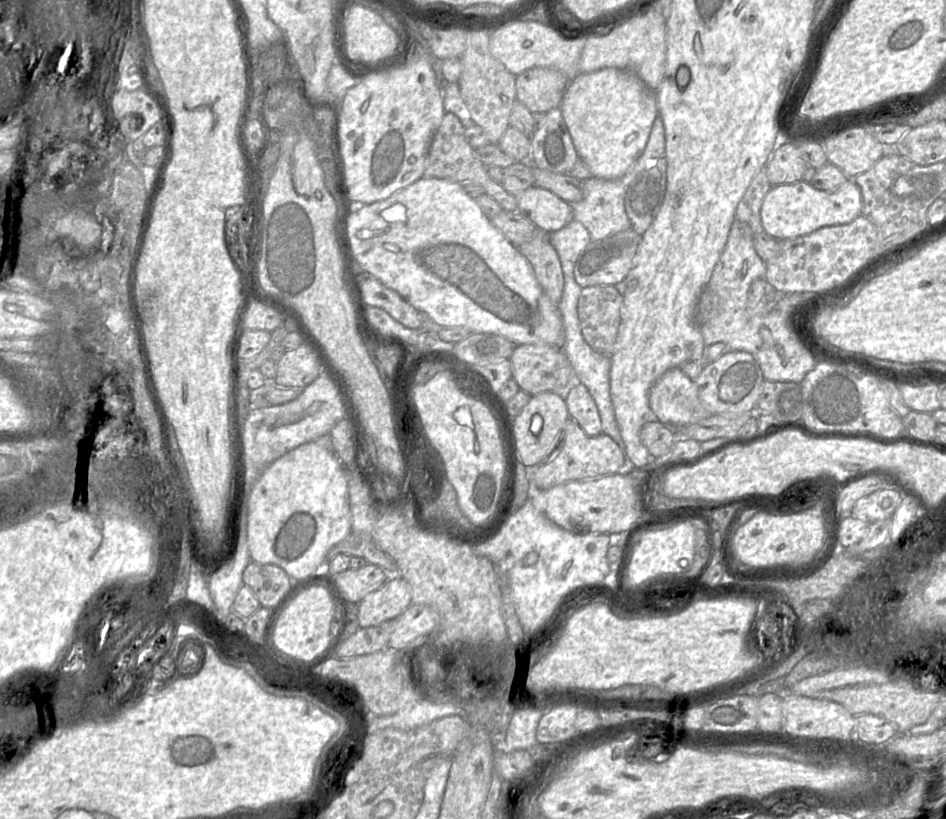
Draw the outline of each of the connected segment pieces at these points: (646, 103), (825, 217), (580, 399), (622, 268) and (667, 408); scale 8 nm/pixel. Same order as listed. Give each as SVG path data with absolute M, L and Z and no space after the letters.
M603 68L582 73L569 82L559 108L567 125L579 159L585 162L593 177L621 178L644 151L655 119L658 116L656 93L634 72Z
M848 179L835 191L820 190L801 180L772 186L762 203L761 219L765 232L778 240L788 240L825 226L848 224L861 215L862 207L861 189L853 179Z
M582 383L576 384L568 393L565 403L569 417L589 436L602 433L602 424L596 403L588 388Z
M630 227L604 239L590 241L575 262L575 281L584 288L594 285L615 285L624 280L632 267L641 238L642 236Z
M679 368L665 372L649 391L649 406L657 420L668 427L683 427L707 418L698 387Z

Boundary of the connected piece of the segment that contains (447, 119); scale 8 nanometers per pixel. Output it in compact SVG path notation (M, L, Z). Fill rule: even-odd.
M445 112L440 126L431 141L424 170L426 178L442 178L458 183L474 181L480 184L485 193L495 199L506 211L518 211L517 197L508 193L501 183L495 181L488 174L487 167L477 157L475 149L465 137L465 127L452 112Z

